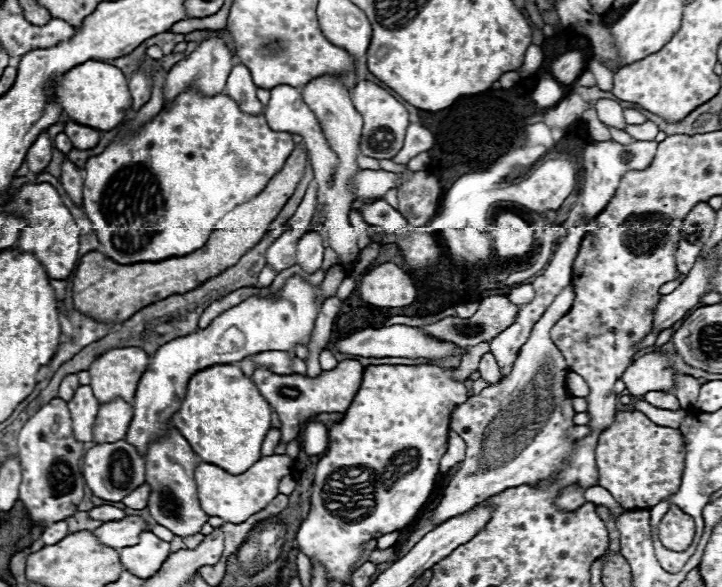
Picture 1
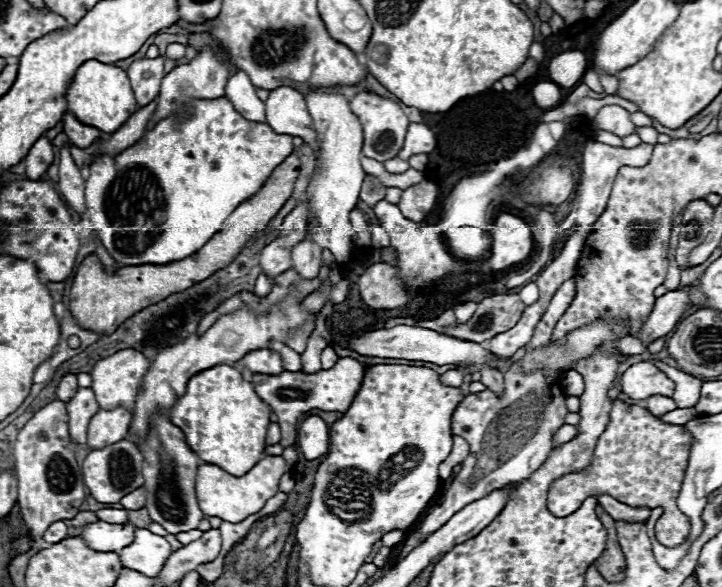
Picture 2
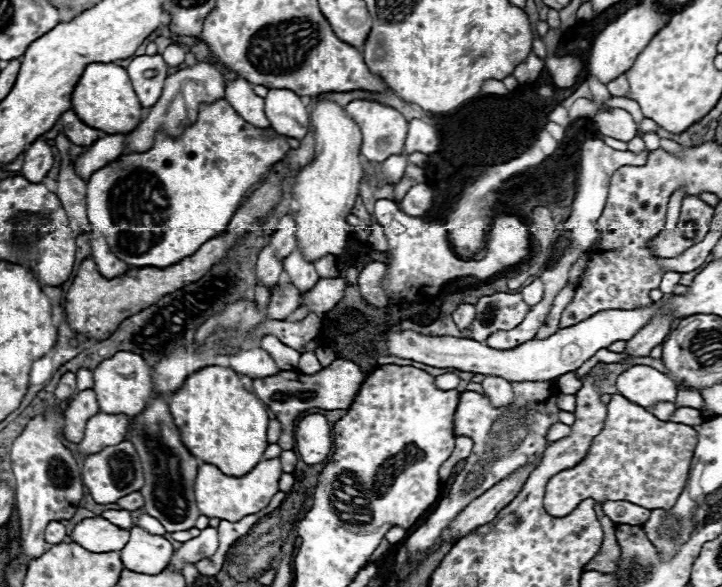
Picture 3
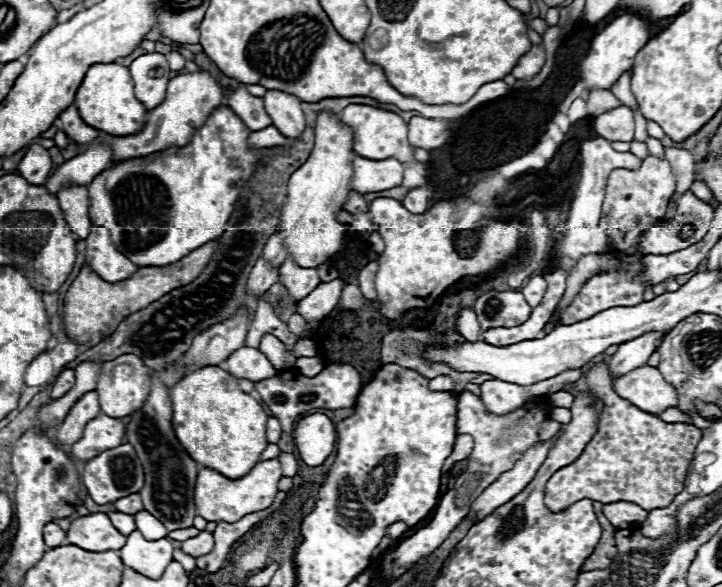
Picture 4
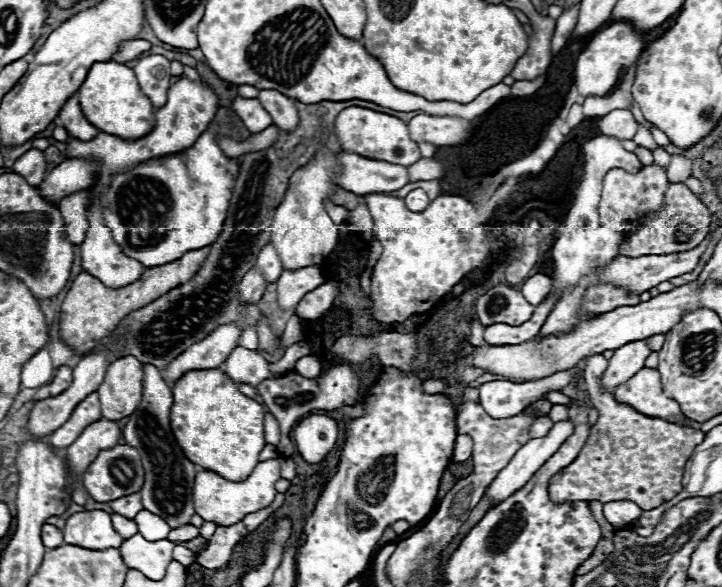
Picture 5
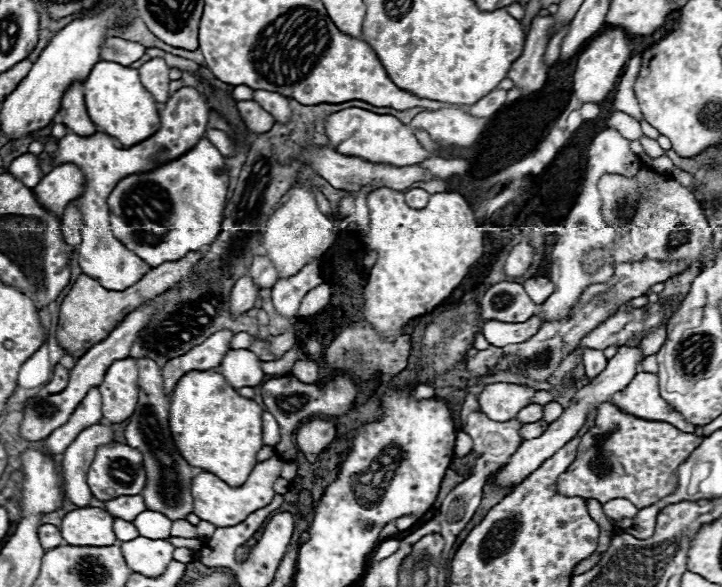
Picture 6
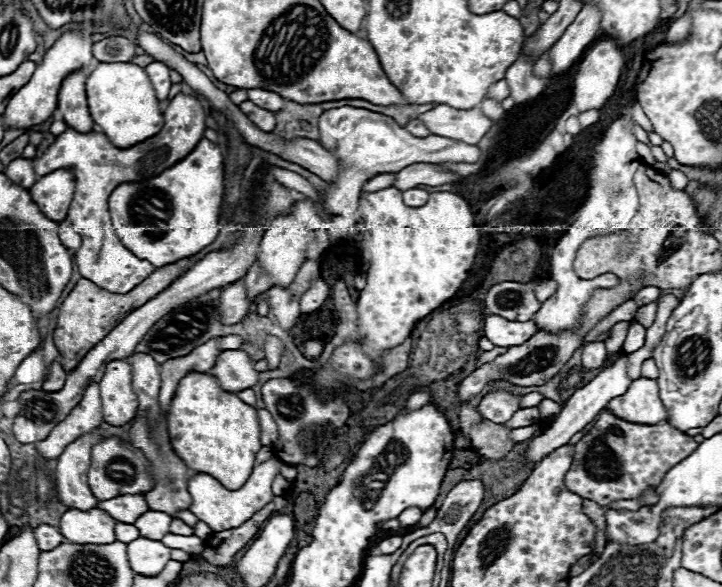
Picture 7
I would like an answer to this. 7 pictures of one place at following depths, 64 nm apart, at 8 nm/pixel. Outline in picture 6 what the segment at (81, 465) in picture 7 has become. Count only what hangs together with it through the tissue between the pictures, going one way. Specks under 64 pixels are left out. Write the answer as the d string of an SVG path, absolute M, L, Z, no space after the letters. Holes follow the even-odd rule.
M92 424L66 448L62 460L62 478L64 478L64 494L70 502L80 508L86 508L92 500L92 492L86 484L86 472L96 456L98 446L106 446L114 442L114 432L110 424Z

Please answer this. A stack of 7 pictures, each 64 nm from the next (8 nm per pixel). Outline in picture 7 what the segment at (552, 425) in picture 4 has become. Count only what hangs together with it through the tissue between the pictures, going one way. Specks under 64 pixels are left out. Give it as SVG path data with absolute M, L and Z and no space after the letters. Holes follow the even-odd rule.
M538 424L524 426L524 428L516 428L516 430L512 432L512 438L514 438L516 442L526 442L526 440L530 440L538 430L540 430L540 426L538 426Z

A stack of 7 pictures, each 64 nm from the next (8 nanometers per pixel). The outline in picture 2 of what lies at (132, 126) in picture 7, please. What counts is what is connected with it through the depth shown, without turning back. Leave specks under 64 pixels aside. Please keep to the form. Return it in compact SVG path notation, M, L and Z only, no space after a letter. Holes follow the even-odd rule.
M88 60L76 70L66 90L66 104L68 112L82 120L82 124L90 124L108 134L116 132L138 110L126 72L114 64L104 64L98 60Z

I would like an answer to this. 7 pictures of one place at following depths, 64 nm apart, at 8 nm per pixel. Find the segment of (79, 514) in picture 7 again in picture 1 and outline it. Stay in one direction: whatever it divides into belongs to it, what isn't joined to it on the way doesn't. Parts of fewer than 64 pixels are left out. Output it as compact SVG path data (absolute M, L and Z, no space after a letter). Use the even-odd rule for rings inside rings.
M124 516L122 520L104 522L94 530L100 544L110 548L124 548L130 544L138 544L140 534L146 530L146 520L142 516Z

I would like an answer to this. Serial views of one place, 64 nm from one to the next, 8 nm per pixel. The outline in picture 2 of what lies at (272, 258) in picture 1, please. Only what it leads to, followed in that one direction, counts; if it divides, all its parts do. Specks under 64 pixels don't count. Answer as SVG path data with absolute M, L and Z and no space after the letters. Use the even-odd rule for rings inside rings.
M276 238L272 244L268 244L262 250L262 256L260 256L262 272L266 272L270 278L276 278L278 274L286 272L292 266L290 254L292 250L284 246L284 238Z

